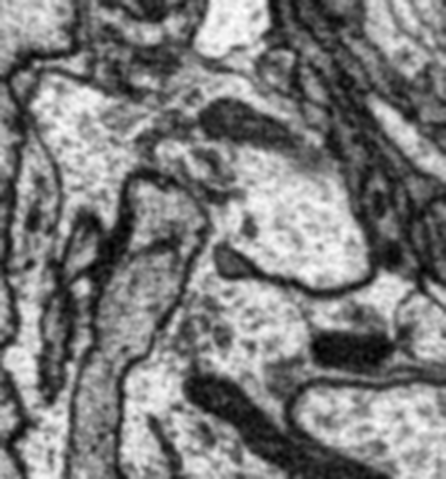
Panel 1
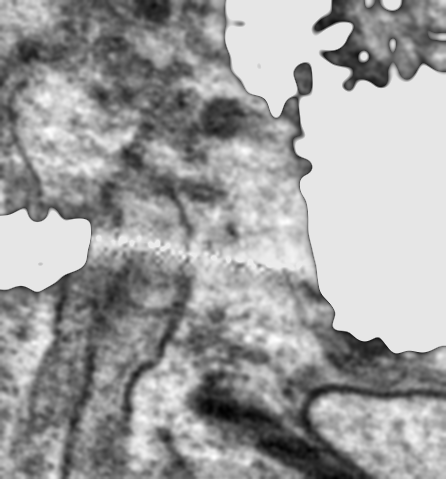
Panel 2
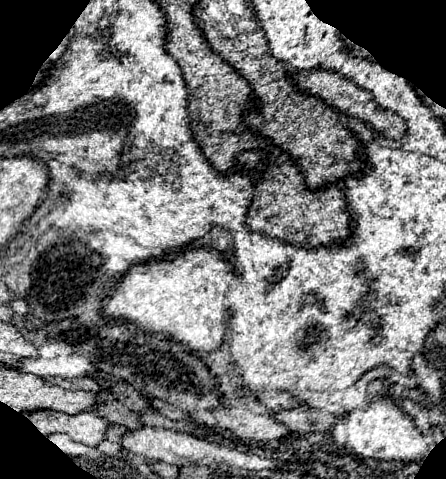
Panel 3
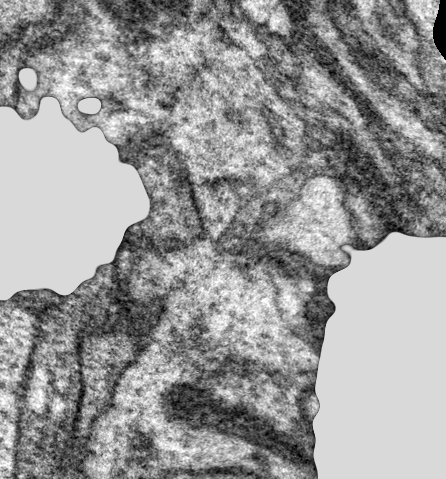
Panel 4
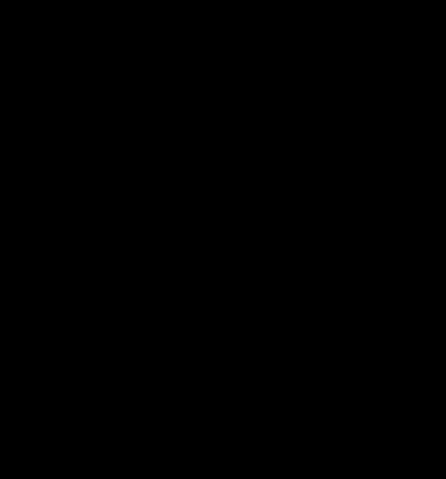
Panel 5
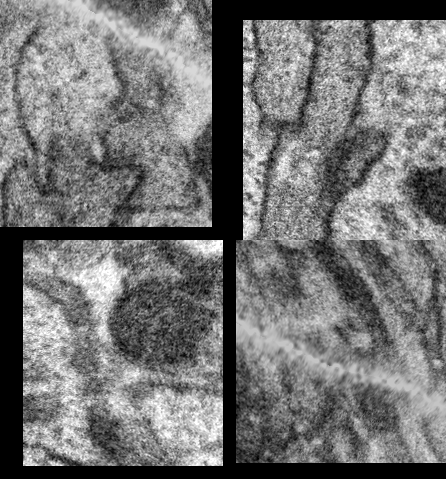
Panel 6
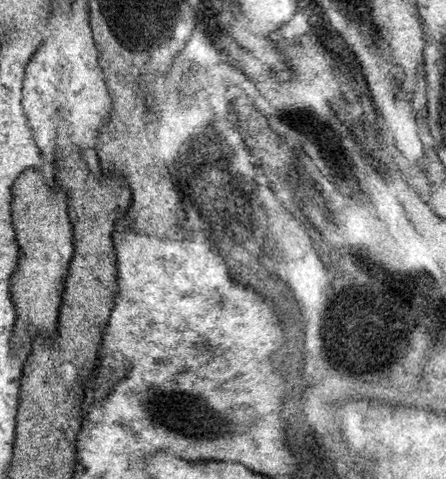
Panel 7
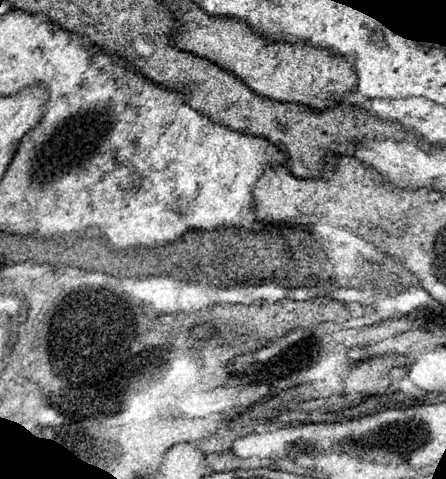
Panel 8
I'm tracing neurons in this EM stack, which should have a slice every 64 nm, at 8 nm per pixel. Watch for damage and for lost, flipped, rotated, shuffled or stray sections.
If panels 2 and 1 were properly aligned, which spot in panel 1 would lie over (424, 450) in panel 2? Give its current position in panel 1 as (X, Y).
(430, 440)

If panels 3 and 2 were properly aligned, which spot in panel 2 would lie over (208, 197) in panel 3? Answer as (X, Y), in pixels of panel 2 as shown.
(207, 282)

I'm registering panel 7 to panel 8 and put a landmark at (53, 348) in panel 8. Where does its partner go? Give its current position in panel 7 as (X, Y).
(385, 361)

